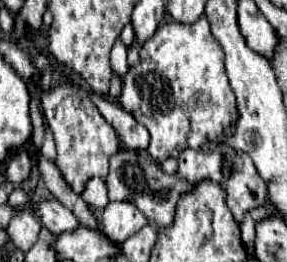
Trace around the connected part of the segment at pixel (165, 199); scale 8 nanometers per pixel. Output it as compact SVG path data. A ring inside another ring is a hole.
M120 150L112 158L106 184L108 184L108 198L110 200L128 200L128 202L136 204L138 210L144 212L144 216L150 222L156 222L158 226L172 224L174 206L176 206L180 194L184 190L192 188L192 184L184 182L182 178L176 178L176 174L174 176L164 174L156 162L152 162L144 152L136 152L136 150Z

